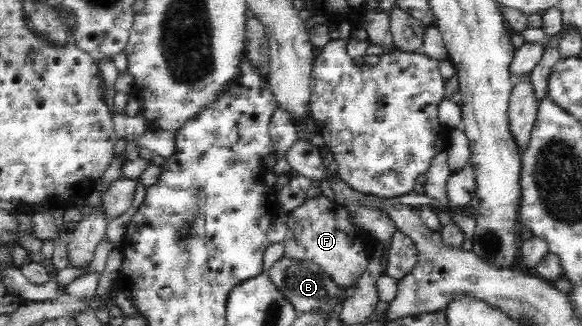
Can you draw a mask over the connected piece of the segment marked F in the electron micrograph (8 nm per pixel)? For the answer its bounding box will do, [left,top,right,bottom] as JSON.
[282,193,378,289]

